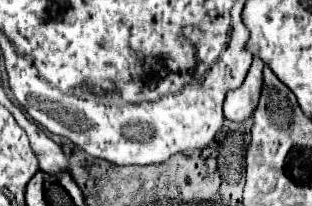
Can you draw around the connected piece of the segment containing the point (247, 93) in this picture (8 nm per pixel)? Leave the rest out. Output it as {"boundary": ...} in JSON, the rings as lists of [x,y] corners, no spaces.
{"boundary":[[[254,57],[252,67],[238,89],[228,91],[224,99],[224,117],[230,121],[244,121],[252,117],[254,107],[258,105],[258,95],[262,89],[262,67],[264,63]]]}

